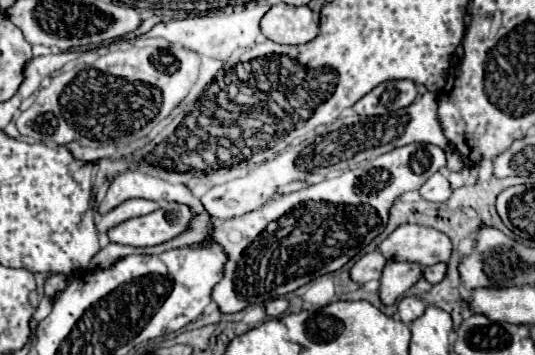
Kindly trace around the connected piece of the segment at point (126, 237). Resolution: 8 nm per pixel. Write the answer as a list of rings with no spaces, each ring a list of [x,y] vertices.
[[[166,203],[164,207],[148,213],[144,217],[132,217],[112,229],[108,229],[108,237],[112,243],[130,245],[130,247],[152,247],[180,235],[192,213],[186,205]]]

